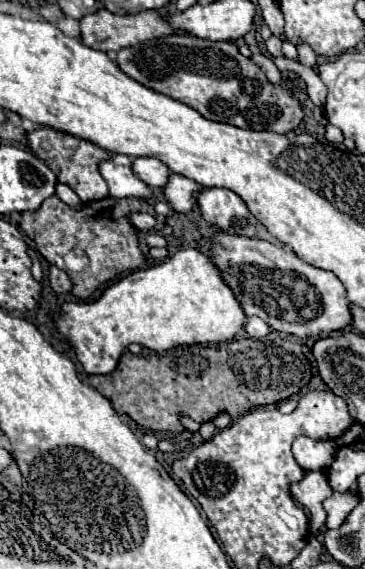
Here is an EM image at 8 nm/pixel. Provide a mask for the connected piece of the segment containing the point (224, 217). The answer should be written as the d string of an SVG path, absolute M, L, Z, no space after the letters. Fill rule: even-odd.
M202 188L198 192L198 208L202 218L224 232L254 236L258 220L238 194L228 188Z

